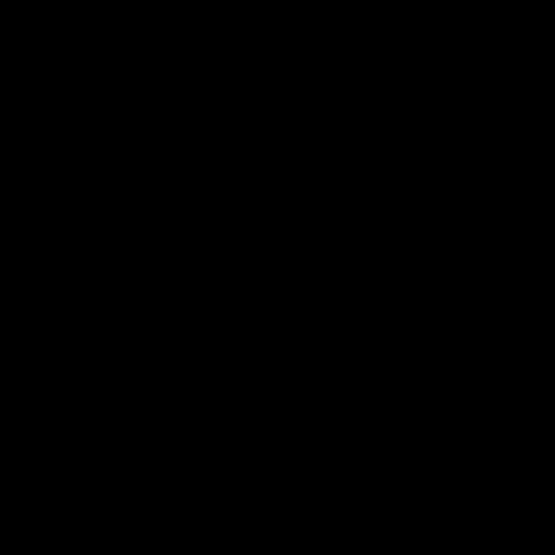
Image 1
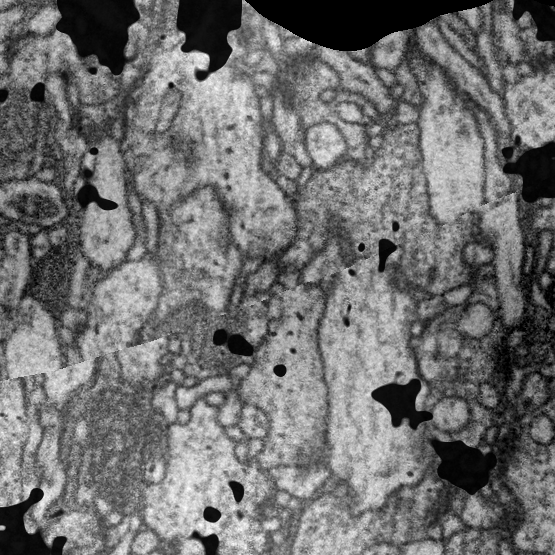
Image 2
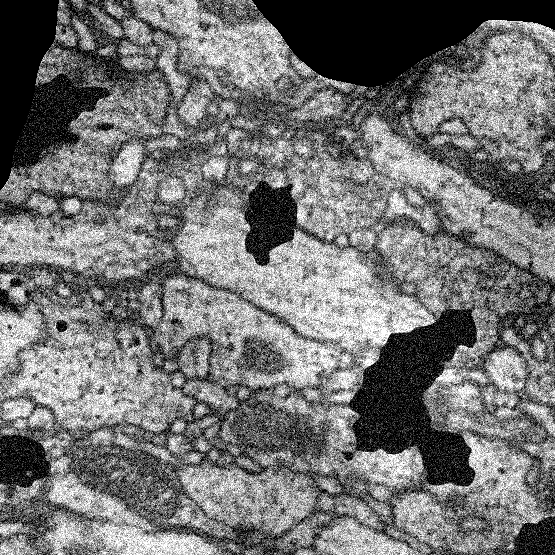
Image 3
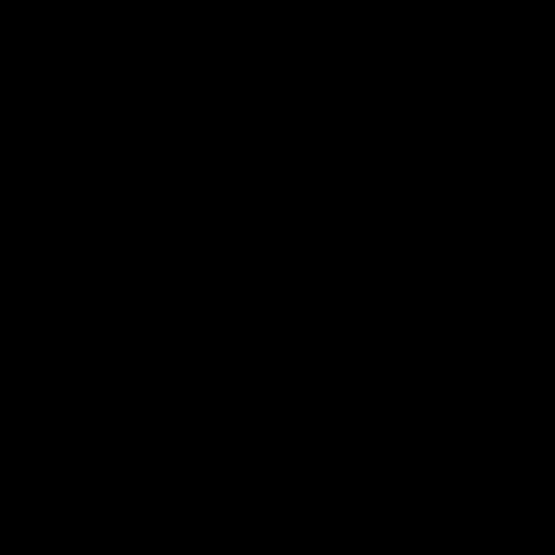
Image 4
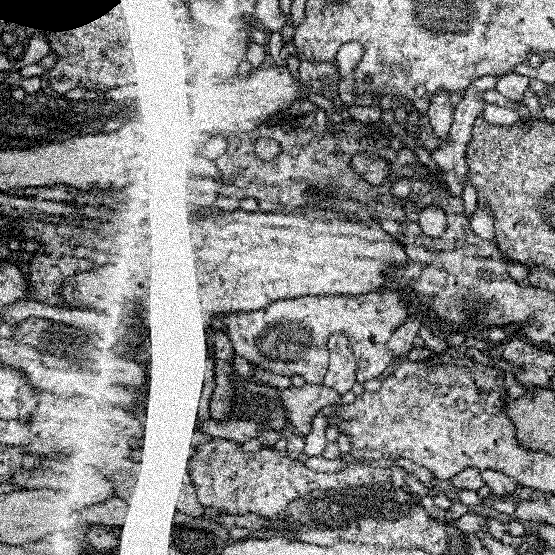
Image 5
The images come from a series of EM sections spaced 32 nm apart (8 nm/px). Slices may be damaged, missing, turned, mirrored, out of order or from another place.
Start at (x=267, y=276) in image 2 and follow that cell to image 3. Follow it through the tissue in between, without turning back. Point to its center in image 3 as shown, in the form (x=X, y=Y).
(x=340, y=380)

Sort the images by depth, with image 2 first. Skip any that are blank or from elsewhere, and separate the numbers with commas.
2, 3, 5

